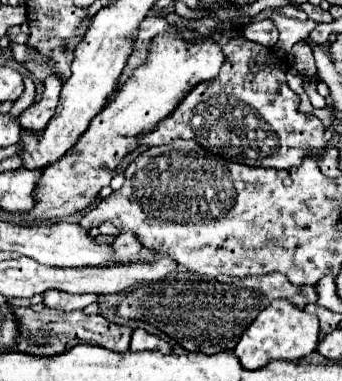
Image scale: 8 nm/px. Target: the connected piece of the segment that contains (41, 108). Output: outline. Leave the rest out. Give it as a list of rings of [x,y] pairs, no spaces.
[[[49,75],[43,81],[43,85],[45,85],[45,95],[39,101],[35,101],[27,111],[23,111],[23,115],[21,115],[21,127],[25,131],[45,129],[45,125],[49,123],[49,119],[55,113],[62,88],[61,79]]]

